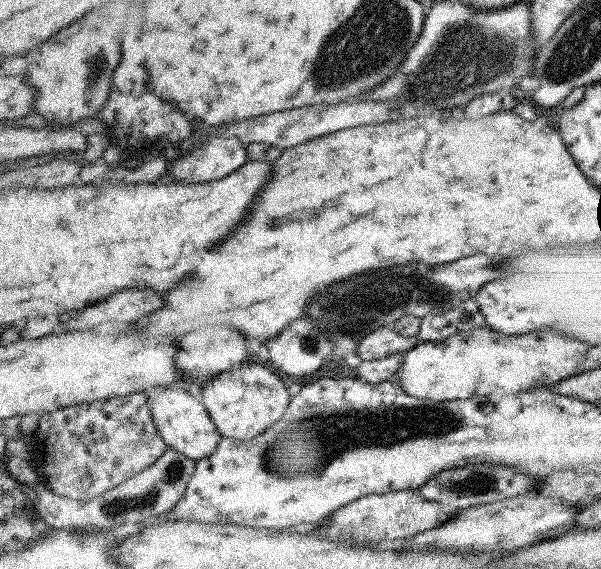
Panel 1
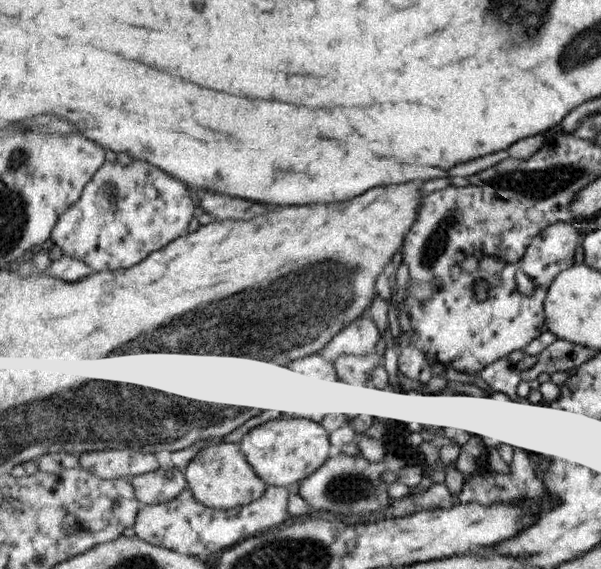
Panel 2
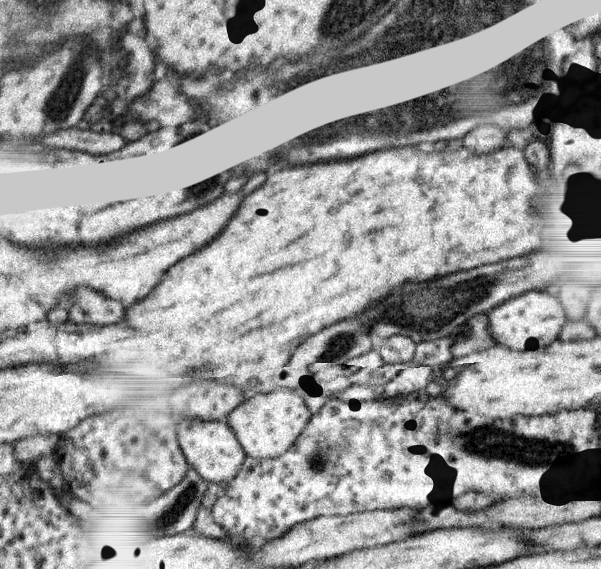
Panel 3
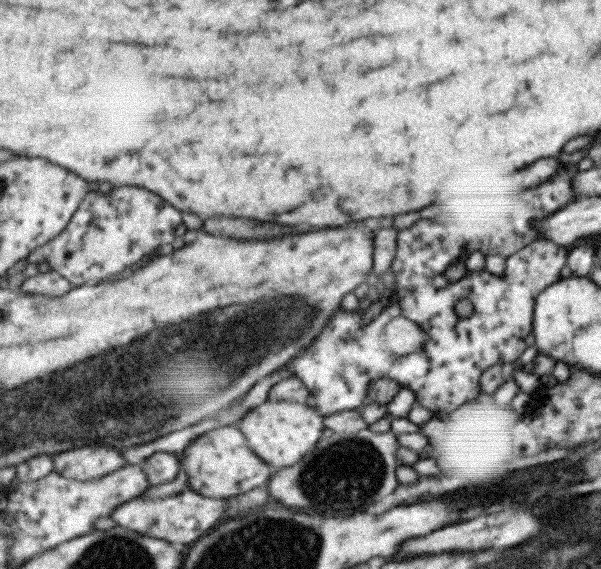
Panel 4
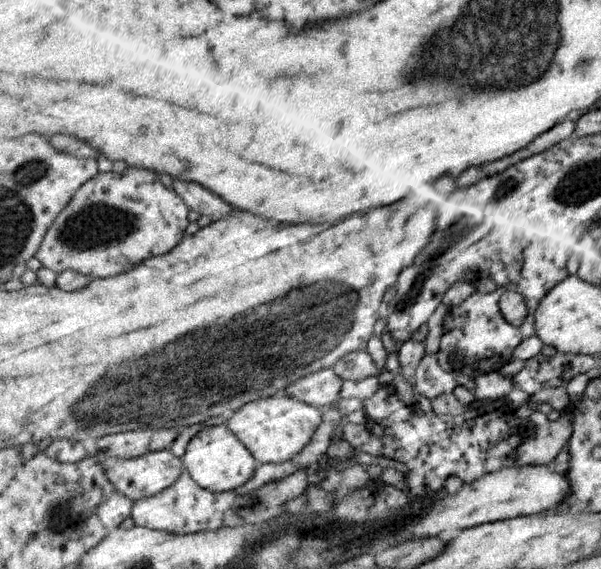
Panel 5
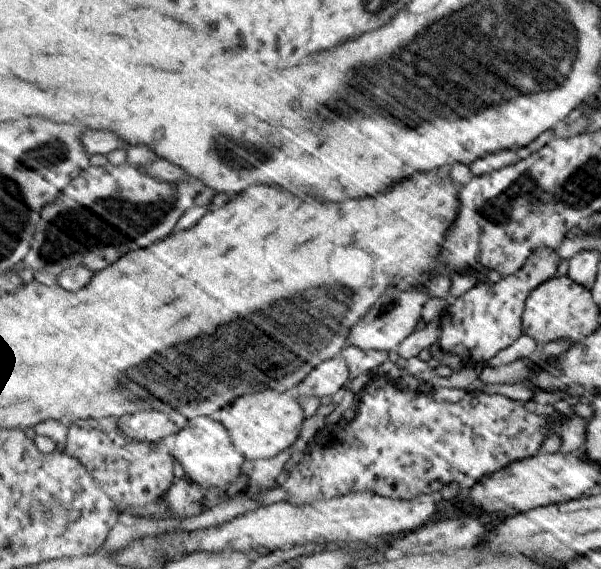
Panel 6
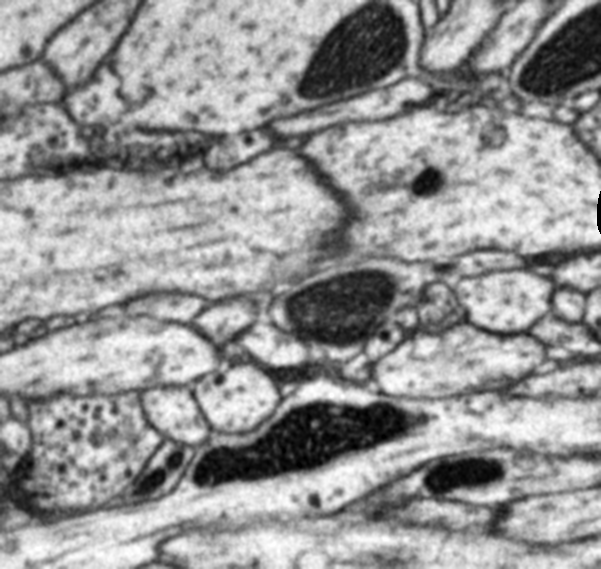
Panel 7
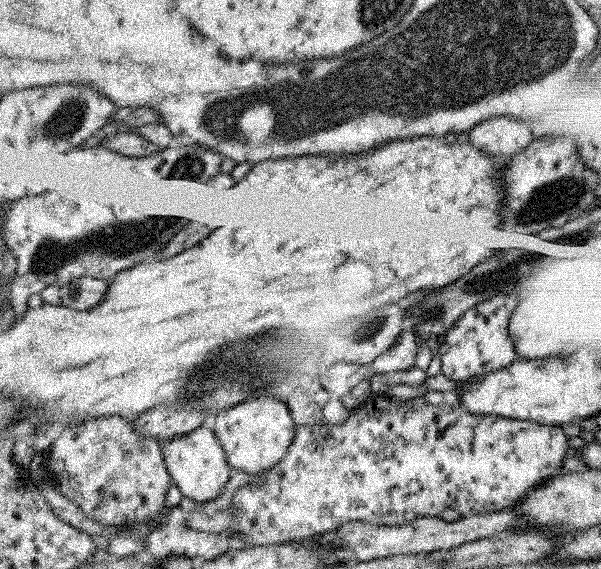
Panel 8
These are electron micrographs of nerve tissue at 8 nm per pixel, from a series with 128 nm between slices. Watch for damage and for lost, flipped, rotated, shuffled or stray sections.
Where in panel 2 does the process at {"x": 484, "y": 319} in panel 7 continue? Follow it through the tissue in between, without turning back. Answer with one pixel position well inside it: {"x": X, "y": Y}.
{"x": 583, "y": 307}

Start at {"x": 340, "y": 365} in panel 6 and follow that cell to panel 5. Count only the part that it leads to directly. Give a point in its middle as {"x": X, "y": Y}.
{"x": 319, "y": 389}

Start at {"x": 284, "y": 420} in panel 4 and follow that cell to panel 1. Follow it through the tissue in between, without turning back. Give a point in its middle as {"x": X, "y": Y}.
{"x": 245, "y": 405}

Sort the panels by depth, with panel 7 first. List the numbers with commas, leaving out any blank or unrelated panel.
7, 1, 3, 8, 6, 5, 2, 4

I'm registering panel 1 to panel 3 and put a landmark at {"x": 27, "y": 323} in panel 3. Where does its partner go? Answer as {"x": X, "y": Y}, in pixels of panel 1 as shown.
{"x": 34, "y": 309}

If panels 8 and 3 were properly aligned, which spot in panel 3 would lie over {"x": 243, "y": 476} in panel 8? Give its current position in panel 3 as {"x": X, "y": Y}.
{"x": 262, "y": 468}

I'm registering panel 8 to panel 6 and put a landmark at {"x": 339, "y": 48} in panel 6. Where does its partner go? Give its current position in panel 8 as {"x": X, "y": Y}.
{"x": 340, "y": 43}

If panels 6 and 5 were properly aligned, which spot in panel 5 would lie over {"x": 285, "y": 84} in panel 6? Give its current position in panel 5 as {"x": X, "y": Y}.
{"x": 278, "y": 82}

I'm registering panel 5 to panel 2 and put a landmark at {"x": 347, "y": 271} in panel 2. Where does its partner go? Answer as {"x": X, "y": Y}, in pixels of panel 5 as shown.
{"x": 338, "y": 295}

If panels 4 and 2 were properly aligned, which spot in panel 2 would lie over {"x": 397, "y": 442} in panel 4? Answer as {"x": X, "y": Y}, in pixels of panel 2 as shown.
{"x": 405, "y": 457}

